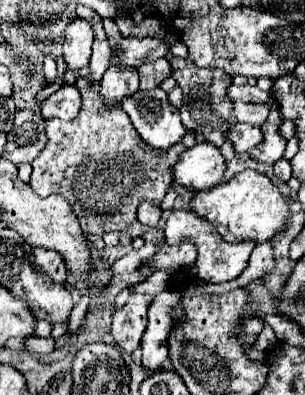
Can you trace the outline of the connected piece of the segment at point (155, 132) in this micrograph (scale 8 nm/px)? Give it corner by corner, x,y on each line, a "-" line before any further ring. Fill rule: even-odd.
158,87
154,91
136,91
122,101
134,129
140,137
158,149
168,149
186,135
178,109
170,105
168,95

